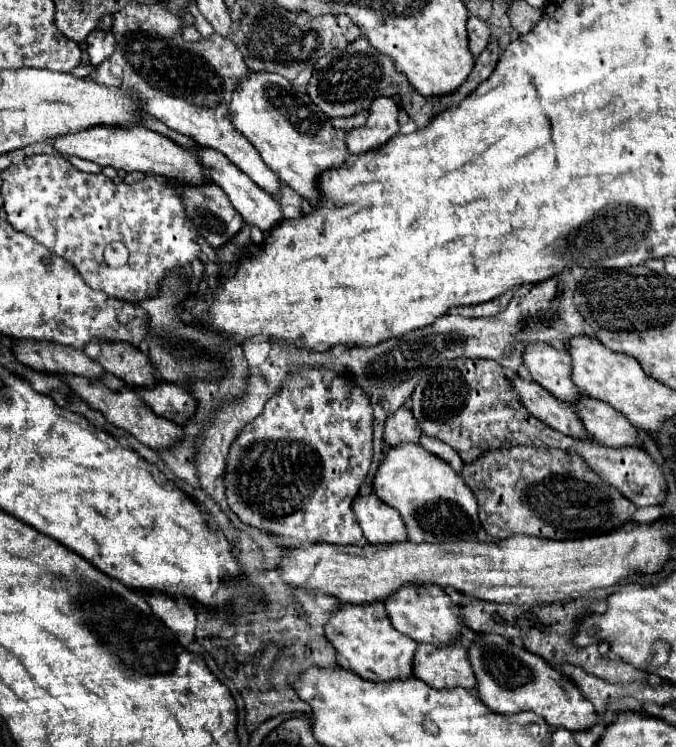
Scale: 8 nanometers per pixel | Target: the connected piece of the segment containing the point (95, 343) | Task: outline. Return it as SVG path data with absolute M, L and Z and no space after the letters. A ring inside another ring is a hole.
M92 339L92 343L86 343L84 353L128 385L152 387L156 383L150 359L132 343L106 343L104 339Z

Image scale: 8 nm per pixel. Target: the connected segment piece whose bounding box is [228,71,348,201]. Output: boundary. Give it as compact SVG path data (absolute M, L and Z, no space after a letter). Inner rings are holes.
M250 71L234 85L228 109L232 125L256 147L264 163L298 195L308 201L318 199L316 179L322 171L344 163L348 149L344 135L330 127L330 119L318 111L310 95L298 91L292 81L278 73Z

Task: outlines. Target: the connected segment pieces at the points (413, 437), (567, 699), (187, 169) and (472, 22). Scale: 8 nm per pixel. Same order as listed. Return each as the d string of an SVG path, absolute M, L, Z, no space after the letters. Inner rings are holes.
M400 407L394 415L390 415L390 419L386 419L386 427L384 427L386 445L418 443L420 435L422 435L422 431L408 407Z
M478 633L468 647L468 659L476 675L476 693L482 703L500 715L512 715L518 711L534 711L552 727L564 727L568 731L584 731L596 723L596 711L586 701L578 687L564 675L558 675L540 655L526 651L502 635Z
M96 125L90 129L84 129L80 133L68 133L60 135L52 143L54 151L64 157L80 157L88 159L100 167L110 165L114 169L122 169L126 173L130 171L142 171L142 173L154 173L162 175L166 179L174 179L180 183L190 183L190 185L200 185L204 181L202 165L196 155L186 153L180 145L176 145L172 139L162 137L160 133L154 133L142 125L132 125L132 127L118 127L118 125Z
M470 17L468 23L466 23L466 29L468 29L468 43L470 43L470 53L474 57L478 57L488 41L490 41L490 25L480 21L478 17Z

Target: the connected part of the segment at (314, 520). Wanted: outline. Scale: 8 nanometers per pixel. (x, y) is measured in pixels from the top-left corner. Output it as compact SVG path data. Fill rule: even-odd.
M300 369L280 395L274 395L264 413L248 423L226 455L224 487L232 513L250 527L278 533L298 543L336 543L360 541L362 529L352 513L352 499L368 475L372 461L372 407L368 395L352 387L342 375L324 369Z

